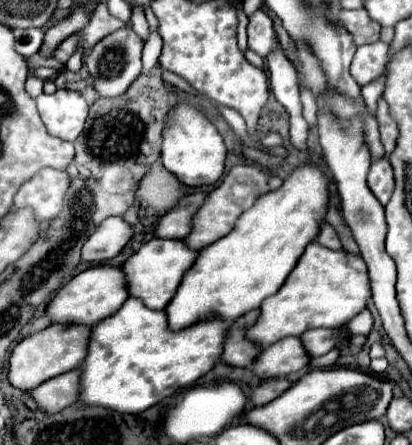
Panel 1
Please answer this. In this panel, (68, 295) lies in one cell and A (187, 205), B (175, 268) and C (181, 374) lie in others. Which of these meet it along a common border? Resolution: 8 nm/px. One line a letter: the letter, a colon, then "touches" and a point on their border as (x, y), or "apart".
A: apart
B: touches (124, 281)
C: touches (111, 314)

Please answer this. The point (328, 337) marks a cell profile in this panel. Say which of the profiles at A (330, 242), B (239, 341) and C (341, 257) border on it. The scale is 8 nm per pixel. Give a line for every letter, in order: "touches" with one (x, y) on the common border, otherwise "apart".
A: apart
B: apart
C: touches (318, 327)

